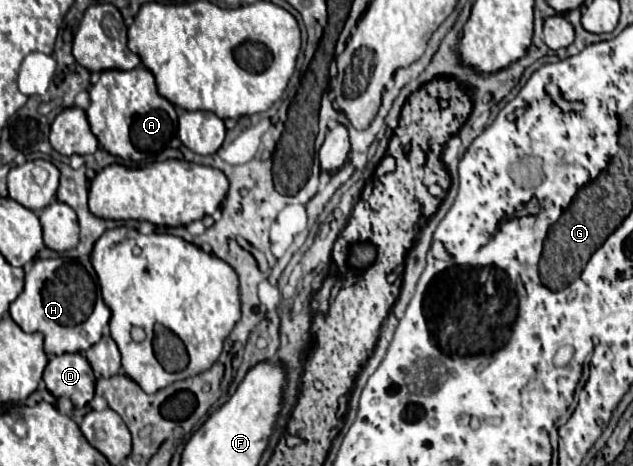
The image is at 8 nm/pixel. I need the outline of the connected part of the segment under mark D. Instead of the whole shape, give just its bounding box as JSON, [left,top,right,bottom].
[43,353,95,407]

